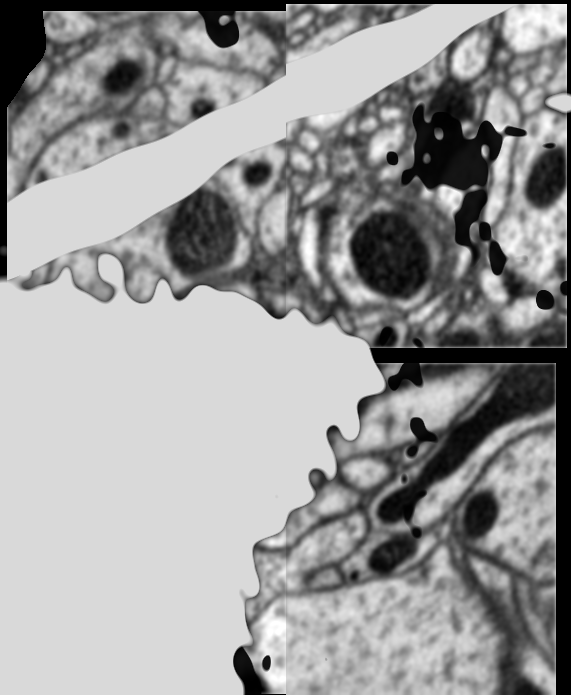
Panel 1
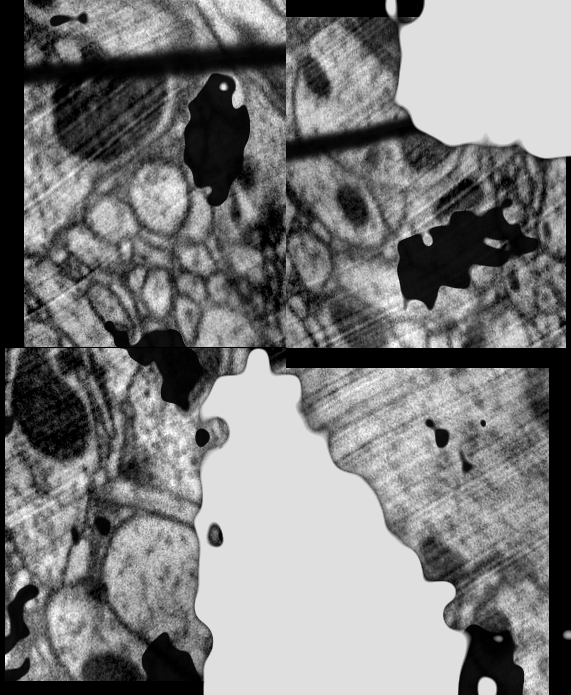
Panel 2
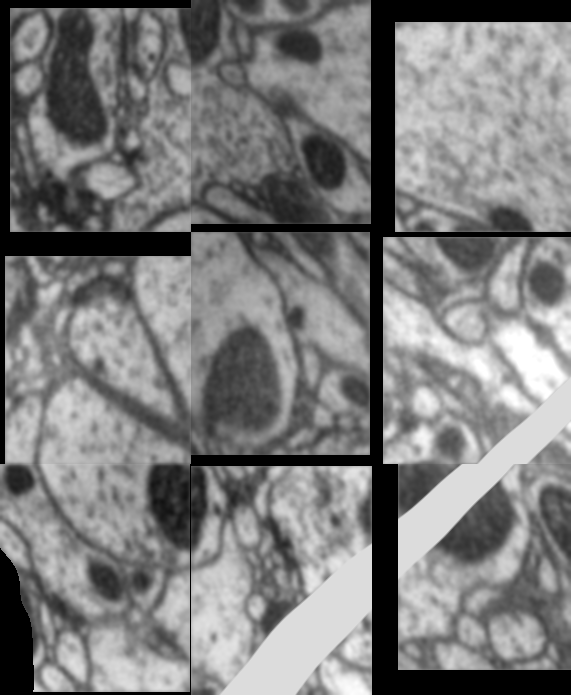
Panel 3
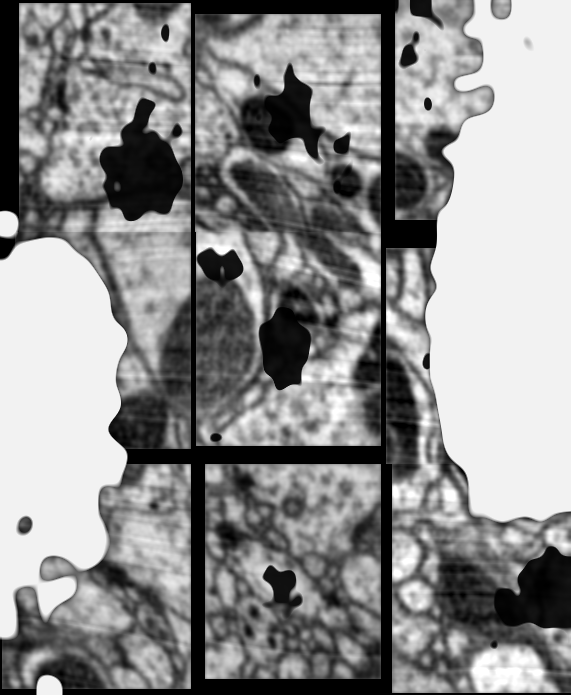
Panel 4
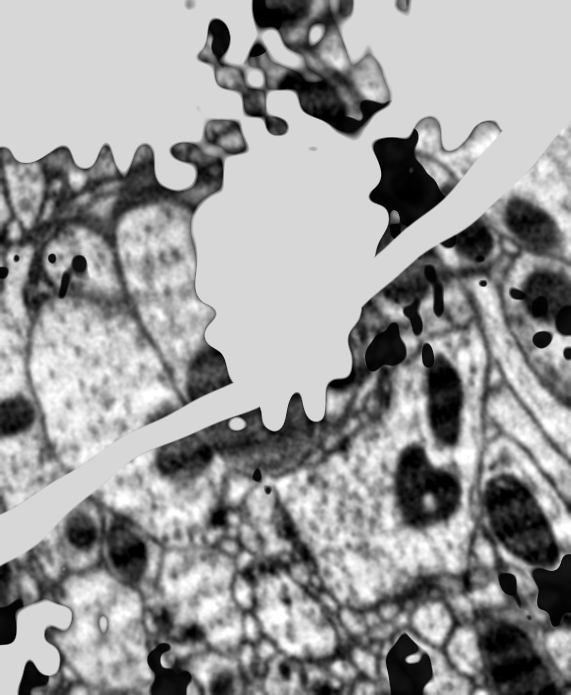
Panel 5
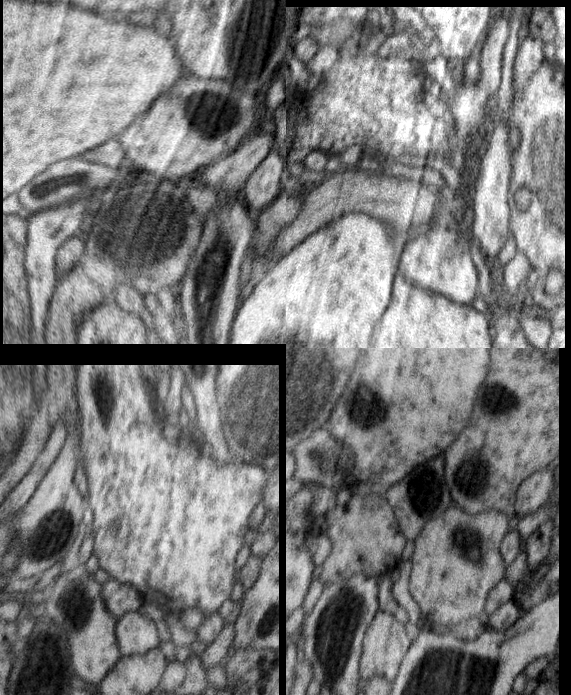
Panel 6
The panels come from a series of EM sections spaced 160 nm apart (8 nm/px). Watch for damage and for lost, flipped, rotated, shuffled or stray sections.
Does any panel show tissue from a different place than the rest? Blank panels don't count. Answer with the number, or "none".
none

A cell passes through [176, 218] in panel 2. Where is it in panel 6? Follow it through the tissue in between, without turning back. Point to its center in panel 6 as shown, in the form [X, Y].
[136, 634]

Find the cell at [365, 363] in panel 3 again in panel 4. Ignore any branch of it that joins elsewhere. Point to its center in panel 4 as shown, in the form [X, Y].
[264, 239]

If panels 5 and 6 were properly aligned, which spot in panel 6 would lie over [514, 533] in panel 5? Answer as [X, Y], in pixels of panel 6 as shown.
[52, 548]

